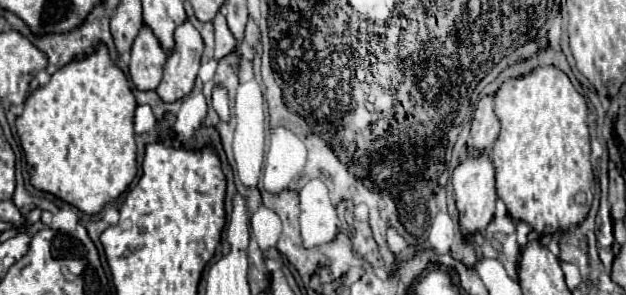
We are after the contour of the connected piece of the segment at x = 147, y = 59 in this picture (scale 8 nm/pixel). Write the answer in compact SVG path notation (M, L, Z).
M143 26L139 30L139 36L135 38L135 46L131 48L131 64L129 64L129 76L137 90L155 90L163 78L163 66L165 66L167 54L159 46L159 40L153 36L153 32Z

